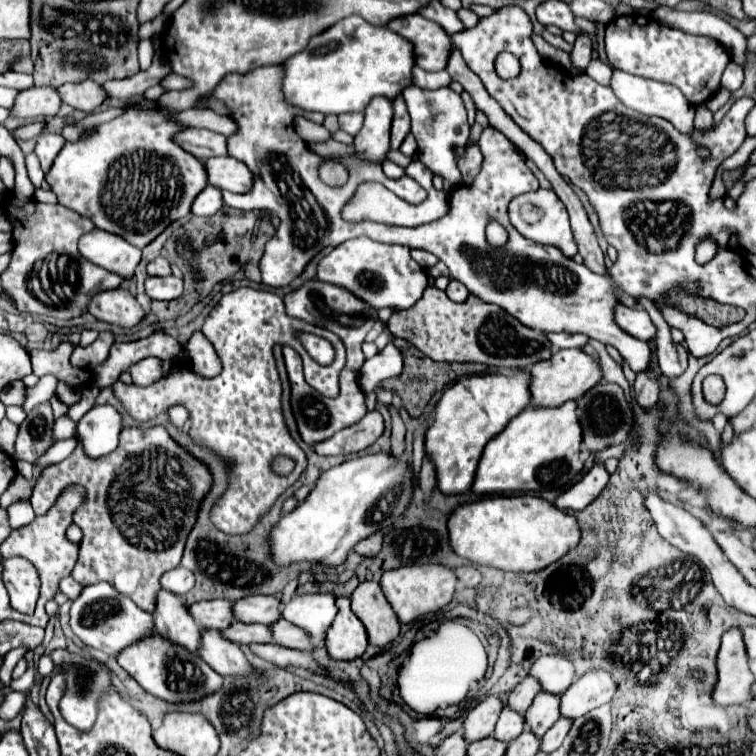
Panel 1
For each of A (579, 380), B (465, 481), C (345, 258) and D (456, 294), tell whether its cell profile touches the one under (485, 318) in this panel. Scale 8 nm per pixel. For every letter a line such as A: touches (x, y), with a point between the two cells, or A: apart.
A: touches (540, 360)
B: touches (520, 369)
C: touches (416, 302)
D: touches (455, 300)

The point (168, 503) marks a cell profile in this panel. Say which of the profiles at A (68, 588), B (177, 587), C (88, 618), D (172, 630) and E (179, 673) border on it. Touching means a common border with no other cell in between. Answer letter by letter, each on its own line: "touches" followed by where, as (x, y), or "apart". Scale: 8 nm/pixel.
A: touches (77, 580)
B: touches (166, 572)
C: touches (121, 594)
D: touches (154, 600)
E: apart

